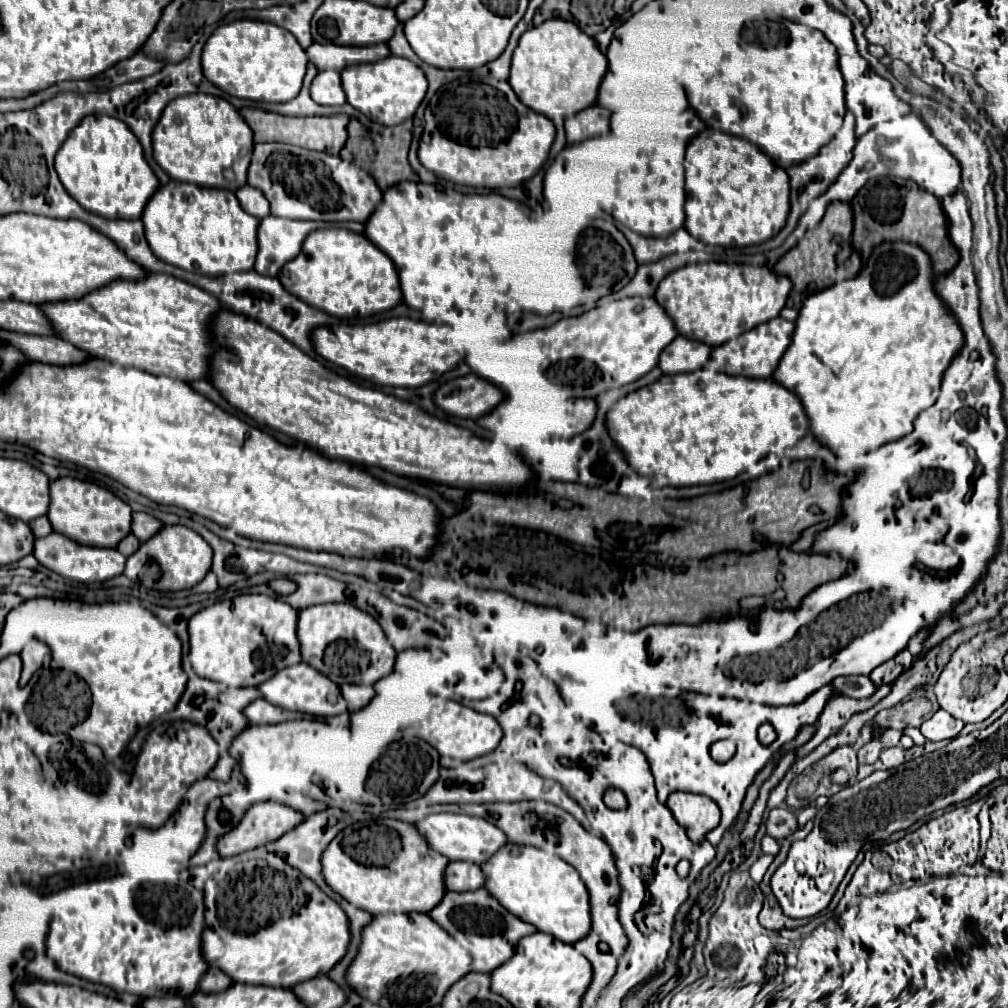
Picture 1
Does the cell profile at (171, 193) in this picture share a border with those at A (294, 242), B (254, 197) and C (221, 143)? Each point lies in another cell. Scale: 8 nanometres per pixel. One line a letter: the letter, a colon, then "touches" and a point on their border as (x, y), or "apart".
A: touches (257, 244)
B: touches (244, 209)
C: touches (182, 180)

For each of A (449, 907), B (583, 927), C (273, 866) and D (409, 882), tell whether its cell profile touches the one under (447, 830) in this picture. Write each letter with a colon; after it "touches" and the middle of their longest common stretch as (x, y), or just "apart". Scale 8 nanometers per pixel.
A: apart
B: touches (498, 849)
C: apart
D: touches (431, 845)

